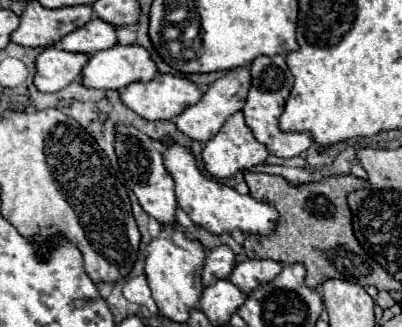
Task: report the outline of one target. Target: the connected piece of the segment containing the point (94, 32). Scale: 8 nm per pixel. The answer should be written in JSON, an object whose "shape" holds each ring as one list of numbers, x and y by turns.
{"shape":[[93,17,83,27,77,27,69,35,61,39,61,47,71,53,95,53,101,49,111,49,117,43,115,27,111,23,103,23,103,19]]}

